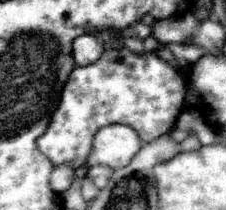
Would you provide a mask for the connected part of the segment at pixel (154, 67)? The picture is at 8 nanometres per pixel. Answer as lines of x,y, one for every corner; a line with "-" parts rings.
127,48
105,50
103,56
89,66
77,66
65,88
59,108
55,110
47,132
37,140
39,150
55,164
71,162
79,168
89,152
93,136
109,124
131,126
143,142
151,142
175,128
177,116
185,102
185,80
175,66
157,54
135,54

